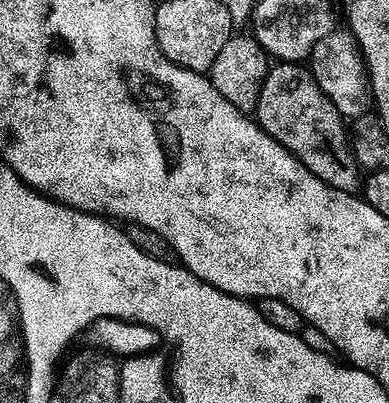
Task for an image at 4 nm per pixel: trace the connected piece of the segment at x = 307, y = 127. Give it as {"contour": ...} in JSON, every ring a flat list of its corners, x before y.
{"contour":[[281,61,269,65,258,96,254,121,330,188,338,188,350,195,361,189,362,171,352,151,346,119,334,104,330,104,330,96,318,88,307,65]]}

